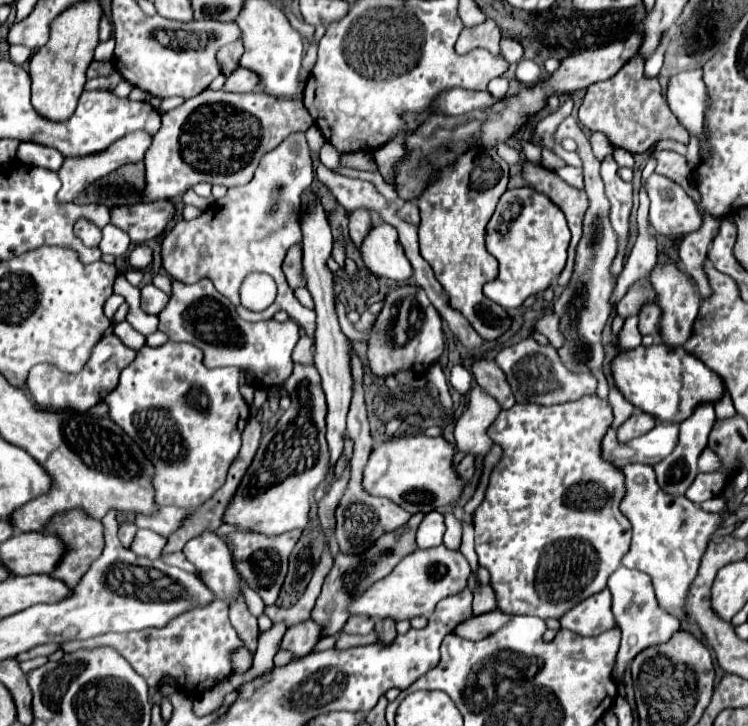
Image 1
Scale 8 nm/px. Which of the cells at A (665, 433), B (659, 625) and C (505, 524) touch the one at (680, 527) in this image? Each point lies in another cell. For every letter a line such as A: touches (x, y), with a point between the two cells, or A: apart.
A: touches (638, 462)
B: touches (654, 592)
C: touches (624, 515)

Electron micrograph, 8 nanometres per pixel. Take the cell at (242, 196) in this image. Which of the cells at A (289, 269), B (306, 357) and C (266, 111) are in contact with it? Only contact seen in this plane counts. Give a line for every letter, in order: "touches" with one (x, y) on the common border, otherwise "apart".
A: touches (282, 267)
B: touches (306, 335)
C: touches (263, 156)

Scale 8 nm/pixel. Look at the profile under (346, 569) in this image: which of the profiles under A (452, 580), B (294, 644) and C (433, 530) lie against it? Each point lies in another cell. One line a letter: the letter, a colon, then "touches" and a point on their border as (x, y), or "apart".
A: touches (379, 580)
B: touches (318, 624)
C: touches (416, 531)

